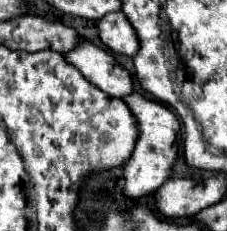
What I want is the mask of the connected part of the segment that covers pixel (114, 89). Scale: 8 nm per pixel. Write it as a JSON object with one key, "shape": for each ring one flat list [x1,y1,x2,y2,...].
{"shape":[[80,42,76,48,62,56,68,64,80,70,80,74,90,84,98,86,108,96,124,98,132,92,132,76,114,60,108,50,94,46,92,42]]}

